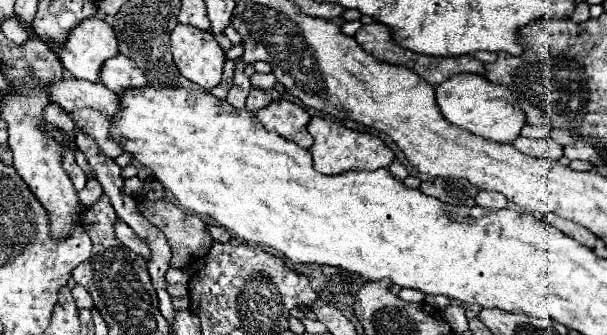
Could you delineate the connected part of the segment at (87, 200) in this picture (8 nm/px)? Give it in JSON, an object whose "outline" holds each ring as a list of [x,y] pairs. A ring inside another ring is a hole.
{"outline":[[[96,177],[89,178],[84,189],[78,192],[81,203],[86,207],[95,204],[102,194],[102,187]]]}

